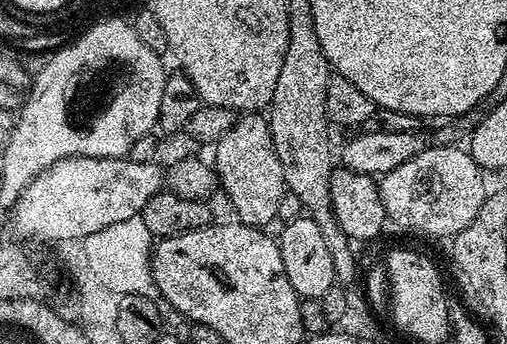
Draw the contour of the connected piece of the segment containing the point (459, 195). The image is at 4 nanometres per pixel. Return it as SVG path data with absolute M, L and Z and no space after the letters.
M430 145L409 161L403 161L399 169L380 176L383 209L392 226L394 223L421 235L448 240L467 229L475 221L475 213L483 209L487 198L484 178L480 165L469 156L468 150L460 151L457 145Z

